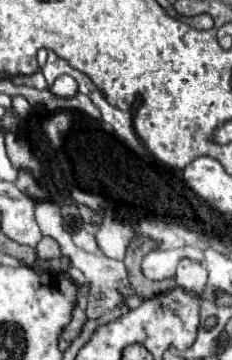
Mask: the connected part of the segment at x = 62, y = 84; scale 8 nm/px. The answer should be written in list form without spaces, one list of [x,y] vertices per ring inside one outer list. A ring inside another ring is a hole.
[[[59,77],[53,85],[51,85],[51,91],[53,93],[57,93],[57,95],[61,95],[61,97],[71,97],[73,93],[77,93],[77,83],[75,83],[75,79],[71,79],[71,77]],[[67,93],[71,93],[71,95],[67,95]]]

